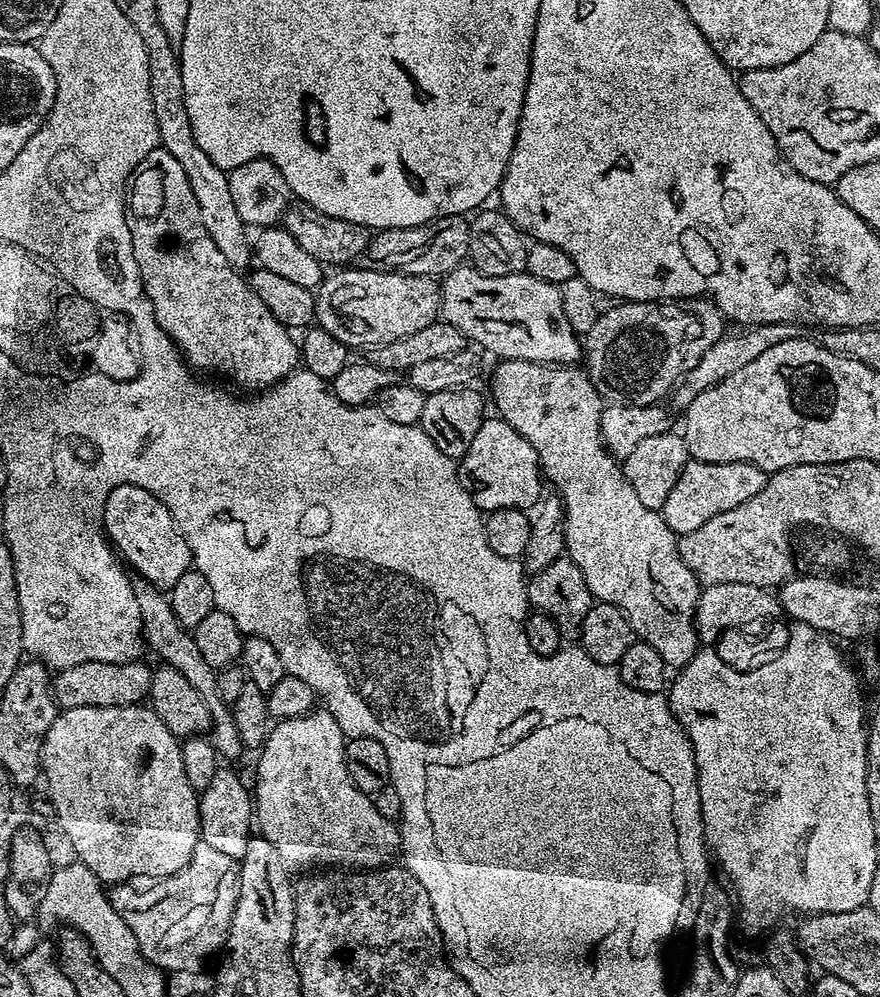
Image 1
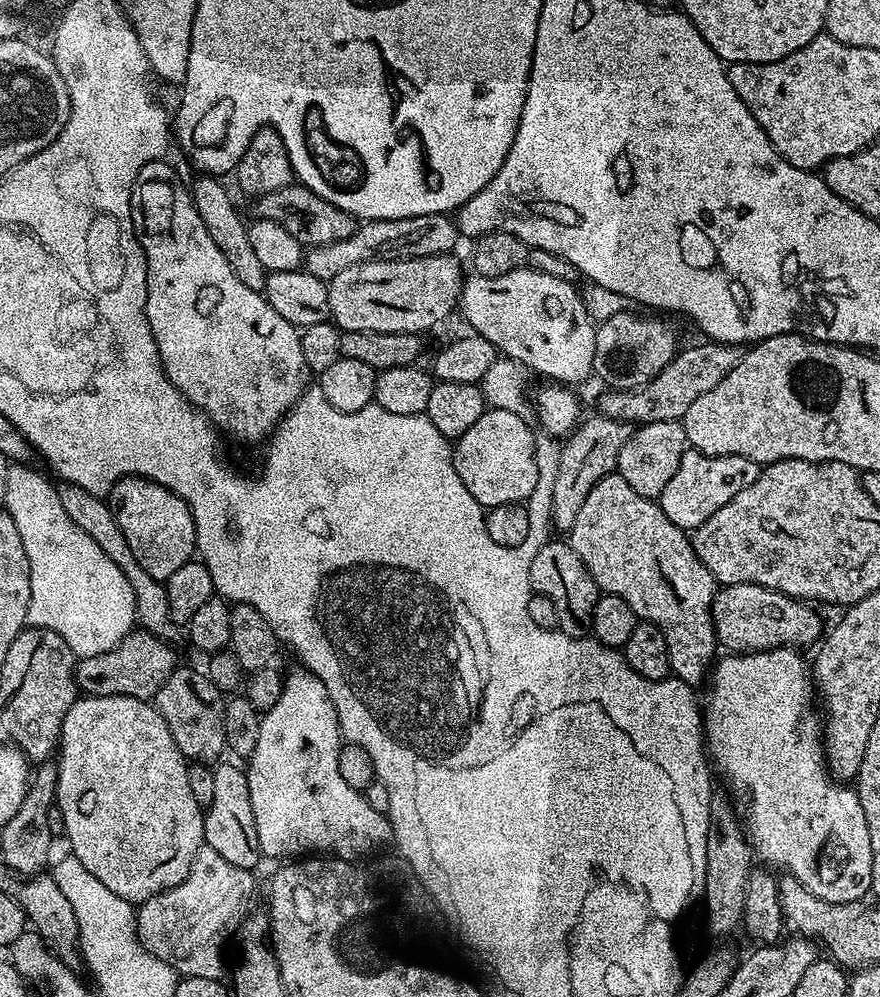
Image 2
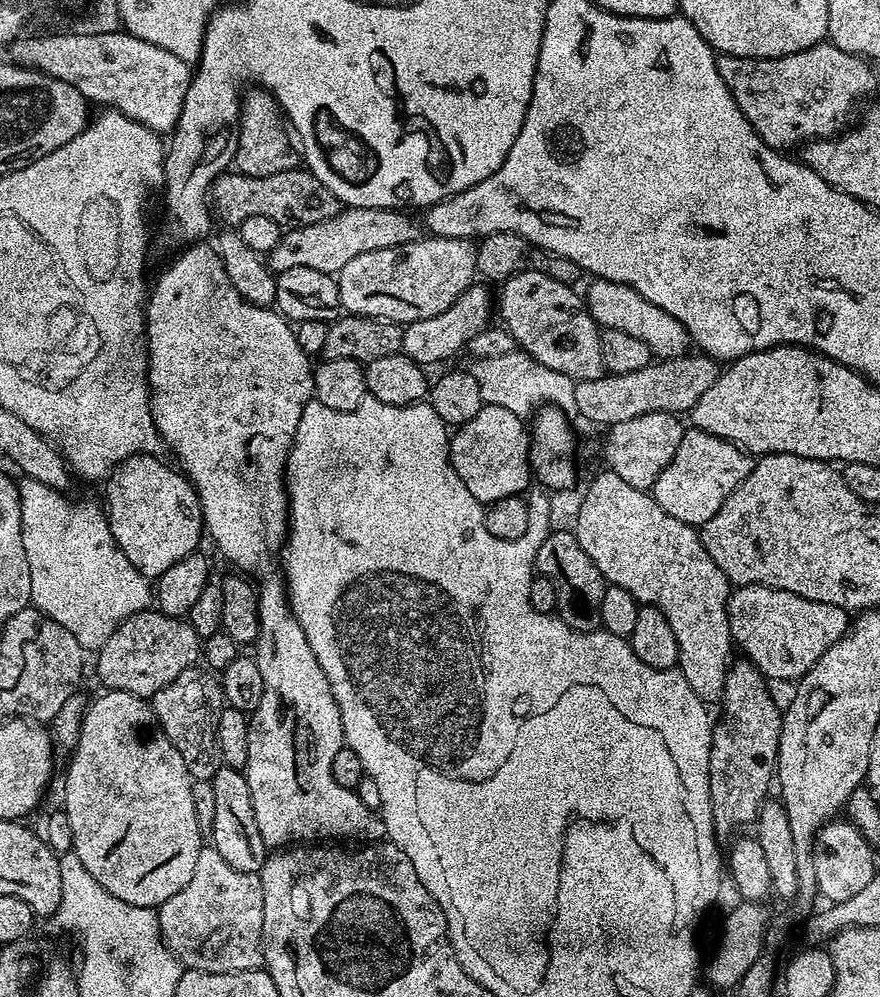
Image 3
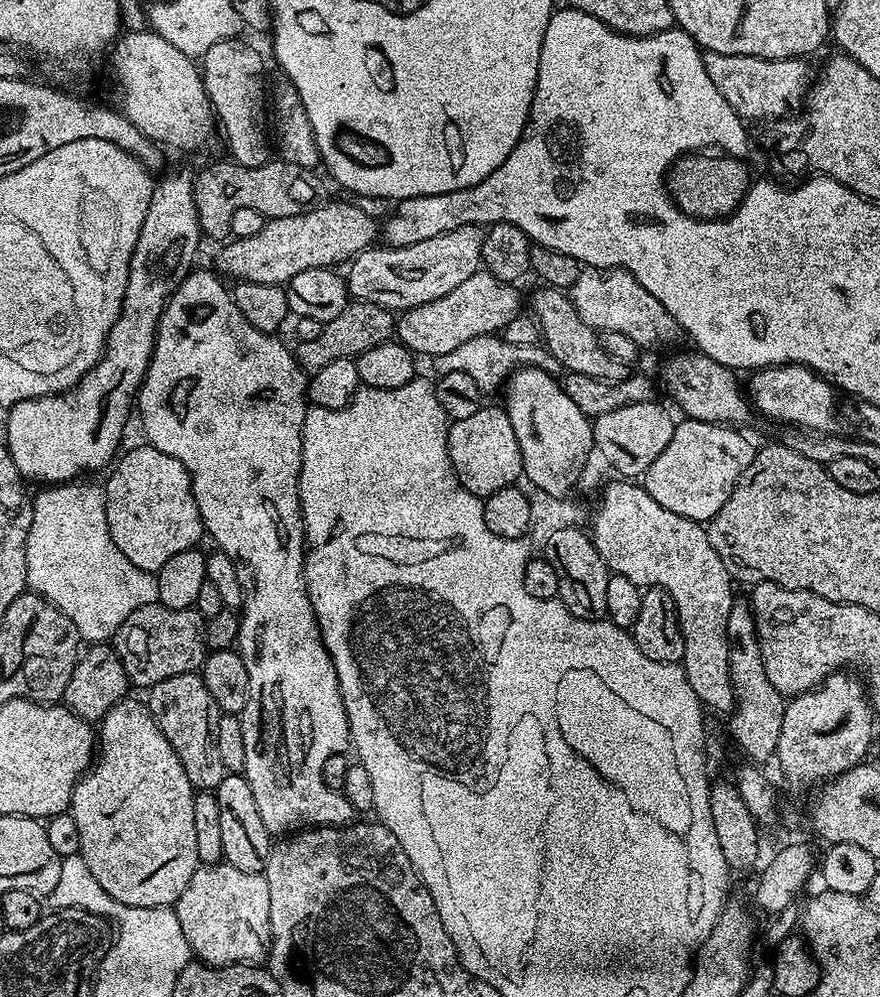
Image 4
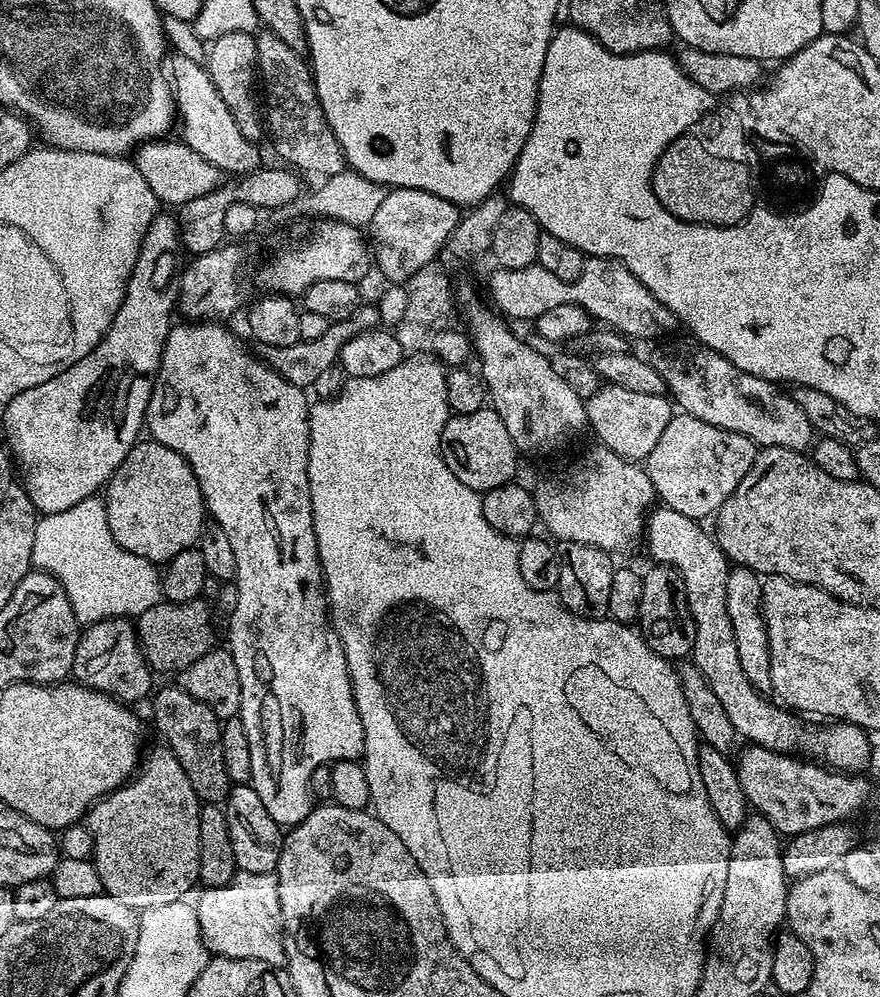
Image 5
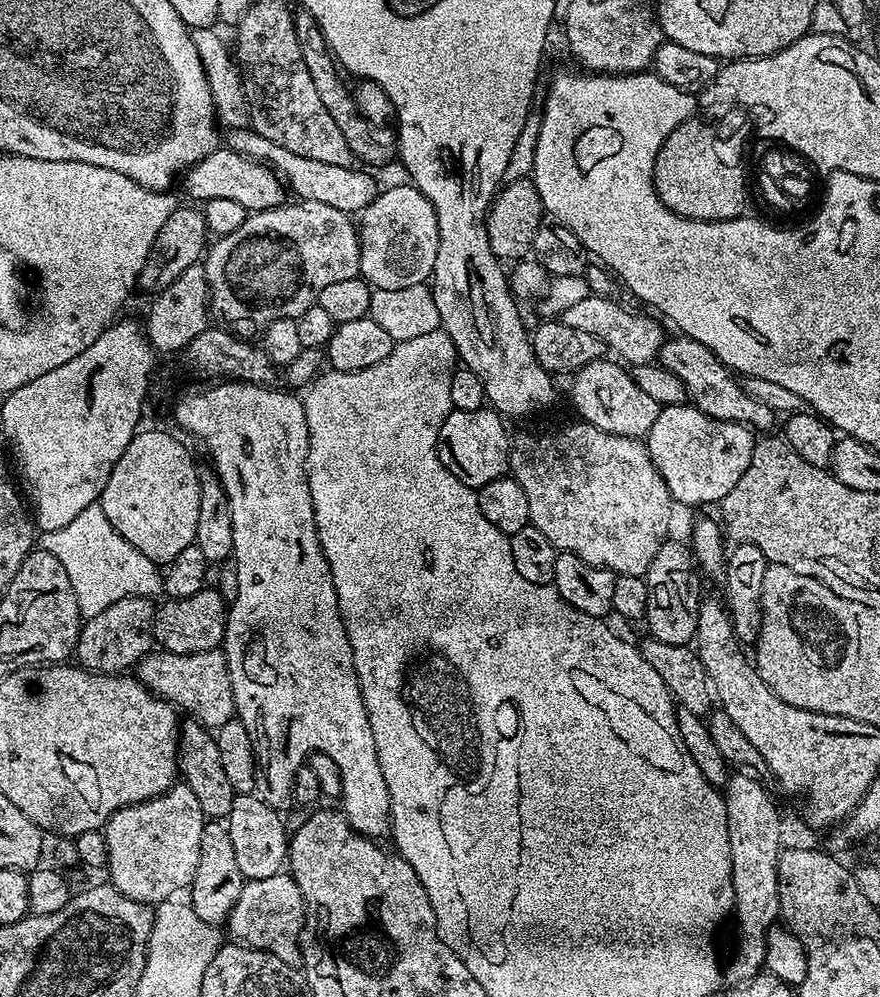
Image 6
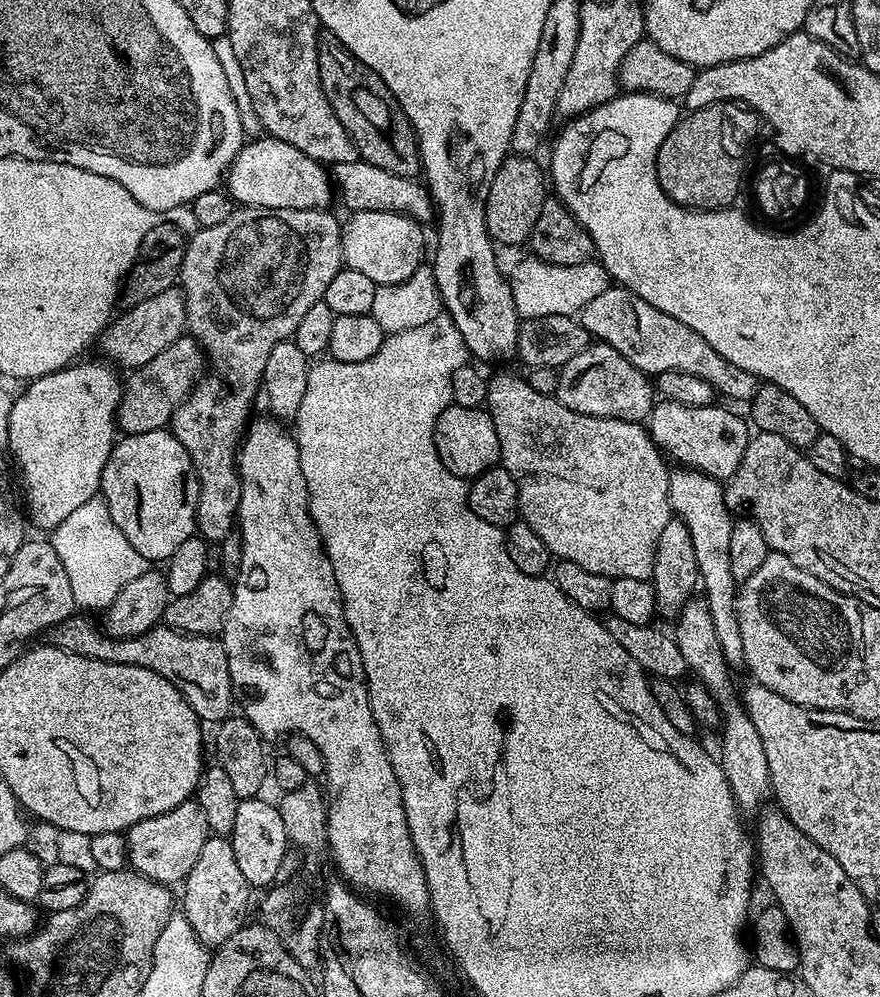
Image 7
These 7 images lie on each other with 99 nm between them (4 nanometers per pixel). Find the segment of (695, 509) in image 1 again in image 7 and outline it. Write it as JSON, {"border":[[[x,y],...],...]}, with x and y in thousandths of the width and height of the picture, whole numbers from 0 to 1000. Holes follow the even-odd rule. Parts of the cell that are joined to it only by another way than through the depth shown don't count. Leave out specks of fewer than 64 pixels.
{"border":[[[753,399],[747,400],[736,416],[734,428],[741,442],[745,444],[756,458],[764,457],[778,469],[788,469],[816,482],[825,483],[839,471],[843,455],[852,440],[852,425],[849,420],[835,417],[827,409],[819,407],[775,407]]]}

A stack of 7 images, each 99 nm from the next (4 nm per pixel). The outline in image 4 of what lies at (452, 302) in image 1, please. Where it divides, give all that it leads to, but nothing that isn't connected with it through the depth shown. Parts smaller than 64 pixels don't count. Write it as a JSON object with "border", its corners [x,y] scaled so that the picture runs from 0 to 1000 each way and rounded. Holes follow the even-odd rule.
{"border":[[[622,287],[610,290],[605,297],[602,313],[614,325],[617,347],[633,360],[638,370],[691,382],[709,381],[716,376],[715,366],[702,363],[702,359],[692,355],[680,333],[657,317],[644,292]]]}

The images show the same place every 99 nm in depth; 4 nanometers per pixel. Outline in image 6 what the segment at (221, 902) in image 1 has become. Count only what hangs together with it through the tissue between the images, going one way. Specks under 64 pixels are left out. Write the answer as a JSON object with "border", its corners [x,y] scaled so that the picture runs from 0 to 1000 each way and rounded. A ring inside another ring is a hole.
{"border":[[[322,874],[307,881],[281,884],[266,913],[259,918],[257,927],[258,930],[273,931],[274,937],[277,938],[274,939],[276,946],[310,955],[326,967],[340,968],[341,933],[345,929],[347,914],[345,902],[336,883],[326,874]]]}

